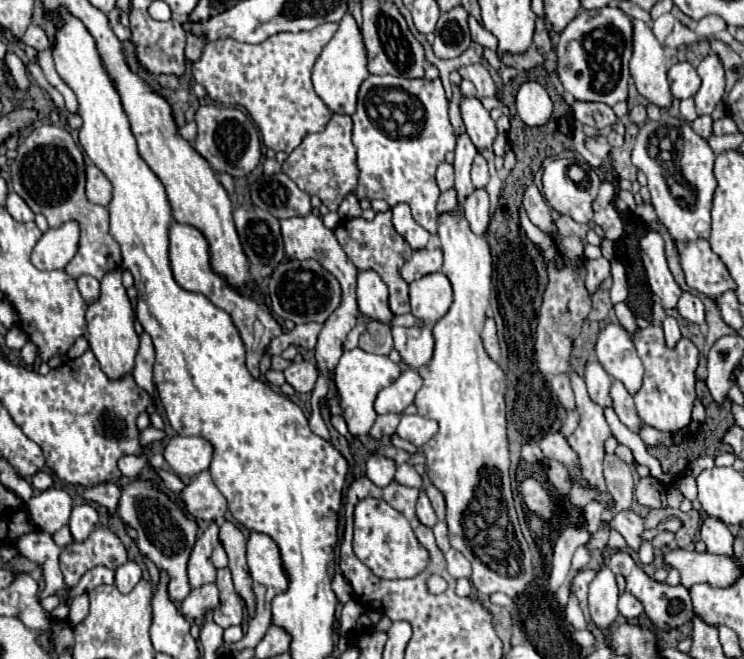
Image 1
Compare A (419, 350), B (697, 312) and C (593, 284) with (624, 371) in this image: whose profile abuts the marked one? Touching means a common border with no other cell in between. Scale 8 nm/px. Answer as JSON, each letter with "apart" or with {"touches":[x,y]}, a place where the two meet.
{"A":"apart","B":"apart","C":"apart"}

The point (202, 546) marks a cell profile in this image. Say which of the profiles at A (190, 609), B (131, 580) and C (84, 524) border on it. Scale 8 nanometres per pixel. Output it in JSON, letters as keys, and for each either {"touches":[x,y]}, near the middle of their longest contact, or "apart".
{"A":{"touches":[202,585]},"B":"apart","C":"apart"}

